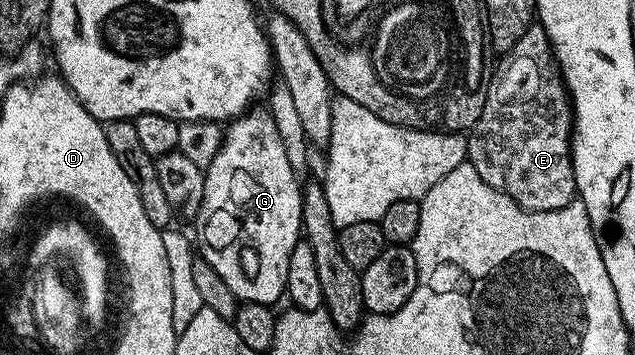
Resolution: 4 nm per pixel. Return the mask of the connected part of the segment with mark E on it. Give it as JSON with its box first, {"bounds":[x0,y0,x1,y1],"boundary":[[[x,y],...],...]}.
{"bounds":[467,24,577,212],"boundary":[[[539,24],[531,26],[522,36],[522,40],[518,40],[518,44],[514,44],[514,48],[508,51],[506,57],[501,62],[504,63],[501,64],[500,71],[493,76],[492,83],[490,83],[491,78],[487,83],[487,86],[489,86],[484,94],[482,112],[467,135],[467,161],[471,162],[472,167],[478,172],[478,176],[482,176],[482,180],[486,184],[490,184],[490,188],[498,188],[498,192],[510,196],[510,200],[514,200],[524,210],[537,210],[538,212],[557,210],[566,204],[570,204],[577,197],[574,164],[572,163],[572,99],[568,97],[568,89],[564,86],[564,78],[560,74],[560,66],[556,63],[556,57],[552,51],[552,42],[546,36],[544,27]]]}

